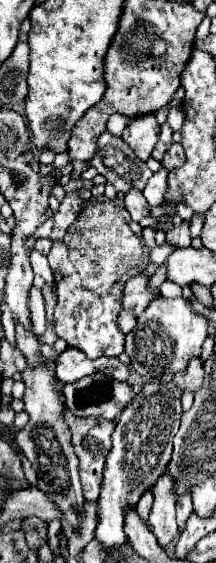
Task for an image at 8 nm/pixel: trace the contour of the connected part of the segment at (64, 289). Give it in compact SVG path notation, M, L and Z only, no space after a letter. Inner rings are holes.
M89 199L81 215L73 222L73 227L69 227L67 237L55 241L51 253L47 255L55 273L57 289L55 333L65 339L69 347L81 349L89 359L97 359L101 355L117 357L123 353L125 335L117 327L121 287L127 279L141 273L149 265L142 230L125 211L121 199Z

